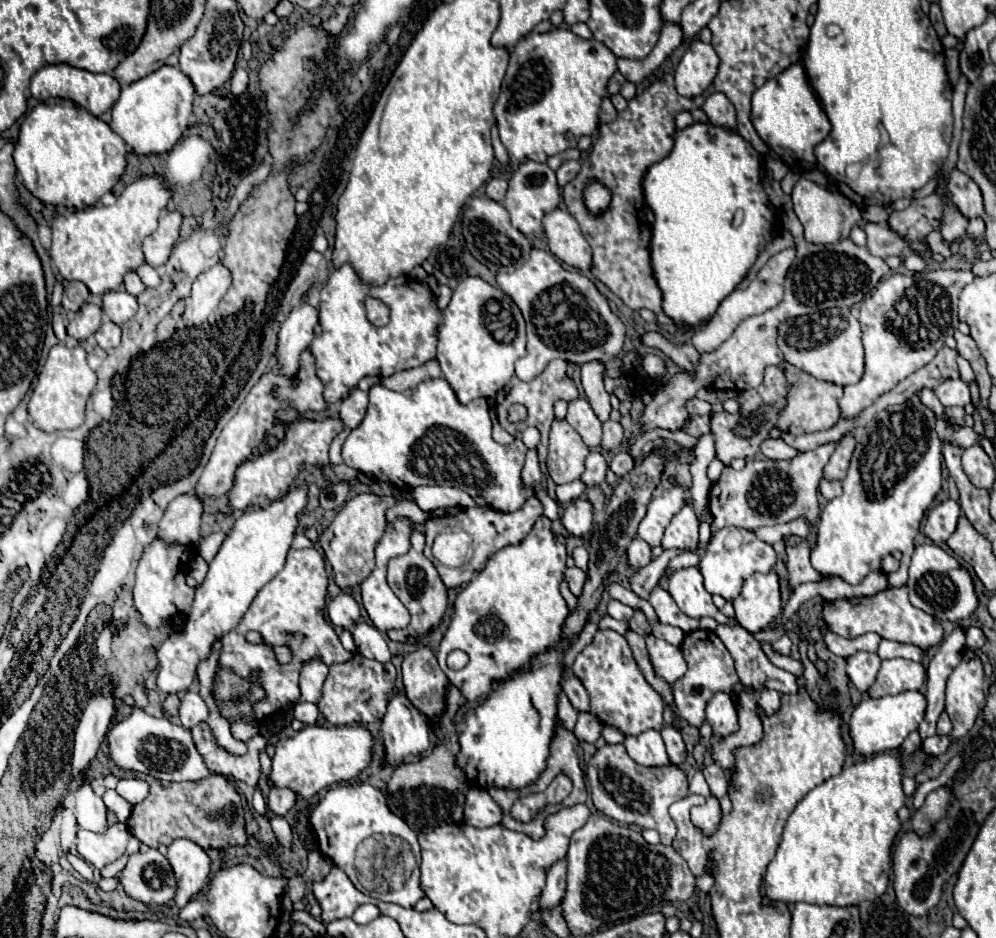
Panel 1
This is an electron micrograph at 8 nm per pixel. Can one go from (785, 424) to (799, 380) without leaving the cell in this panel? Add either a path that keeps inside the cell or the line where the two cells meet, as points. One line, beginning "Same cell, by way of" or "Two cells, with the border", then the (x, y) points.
Same cell, by way of (799, 402)

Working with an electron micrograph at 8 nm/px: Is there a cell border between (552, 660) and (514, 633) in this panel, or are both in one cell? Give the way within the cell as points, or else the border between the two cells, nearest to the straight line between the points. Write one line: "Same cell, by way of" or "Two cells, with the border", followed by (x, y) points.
Two cells, with the border (485, 697), (488, 697), (494, 691), (497, 681), (504, 681), (509, 677), (514, 677), (515, 673), (530, 668), (535, 657), (560, 646)

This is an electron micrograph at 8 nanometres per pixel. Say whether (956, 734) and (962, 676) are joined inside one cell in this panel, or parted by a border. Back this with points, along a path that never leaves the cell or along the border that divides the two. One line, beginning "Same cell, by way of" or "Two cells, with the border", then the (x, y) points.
Same cell, by way of (966, 700)

